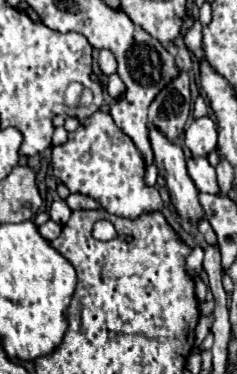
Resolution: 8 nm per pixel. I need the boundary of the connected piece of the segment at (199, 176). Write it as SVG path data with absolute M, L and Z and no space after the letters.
M188 158L188 174L198 186L200 192L212 192L218 194L220 190L216 188L216 170L210 166L206 158Z

